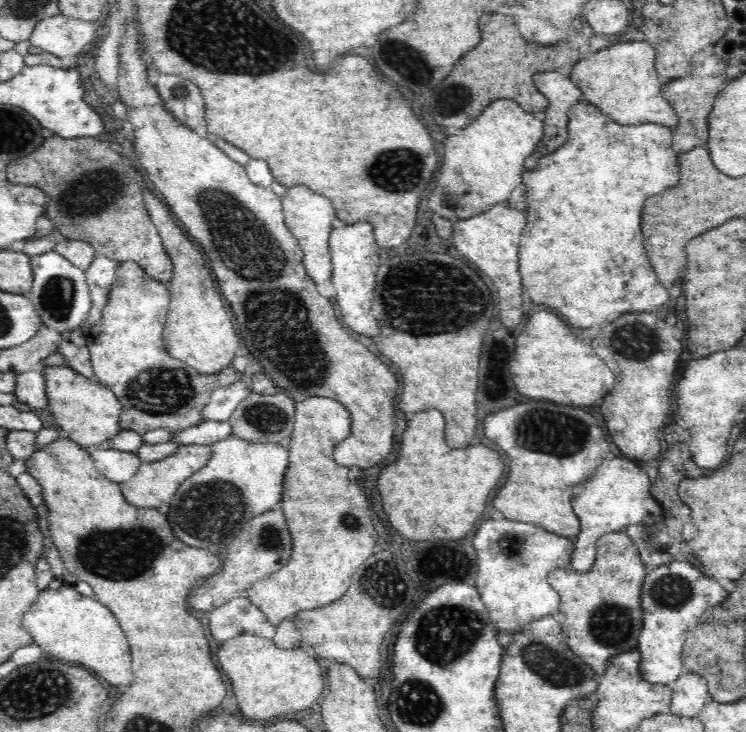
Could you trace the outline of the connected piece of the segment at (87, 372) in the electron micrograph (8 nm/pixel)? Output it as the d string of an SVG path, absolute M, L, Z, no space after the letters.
M80 328L69 330L68 332L59 332L60 340L57 346L57 352L62 354L65 365L78 374L93 380L94 373L90 353L85 339L85 331Z

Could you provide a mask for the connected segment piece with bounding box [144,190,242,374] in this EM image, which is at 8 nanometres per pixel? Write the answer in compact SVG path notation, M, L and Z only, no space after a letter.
M148 190L144 202L174 268L173 278L167 284L171 302L164 326L164 346L172 358L186 362L201 374L218 374L218 371L231 366L242 342L240 336L236 336L232 314L224 308L224 300L220 298L221 294L208 262L204 260L204 254L198 252L190 244L192 240L184 236L185 231L172 222L168 208L162 206Z

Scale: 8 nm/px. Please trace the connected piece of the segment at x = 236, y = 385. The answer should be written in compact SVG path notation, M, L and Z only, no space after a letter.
M245 374L230 386L218 386L210 393L209 401L201 410L201 420L229 422L234 410L252 394L253 376Z

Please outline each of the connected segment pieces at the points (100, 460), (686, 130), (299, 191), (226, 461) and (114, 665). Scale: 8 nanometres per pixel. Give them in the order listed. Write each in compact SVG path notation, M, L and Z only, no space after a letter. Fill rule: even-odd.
M111 447L90 450L96 470L113 483L129 481L141 465L138 454Z
M698 52L691 60L692 69L683 77L673 79L663 84L663 97L669 105L676 111L678 124L673 128L673 149L679 155L694 147L702 147L707 144L709 135L708 115L712 110L714 99L718 93L726 86L725 72L727 64L714 54Z
M291 186L287 188L287 193L281 196L281 205L283 217L286 221L288 230L298 240L299 246L302 248L302 265L306 268L305 273L309 275L310 280L315 282L316 291L325 298L329 298L334 294L322 294L322 290L318 290L318 284L331 280L333 264L329 250L329 234L332 228L332 219L335 217L336 209L330 198L322 194L312 192L306 186Z
M228 436L214 444L206 466L187 478L172 497L167 516L174 536L180 542L194 548L208 549L213 553L224 552L237 532L259 514L279 508L282 500L283 482L289 464L289 451L277 443L246 442L246 439Z
M65 584L56 590L41 590L36 602L24 613L22 626L44 652L66 662L76 662L114 686L128 686L132 682L128 640L114 614L92 596L80 595Z

